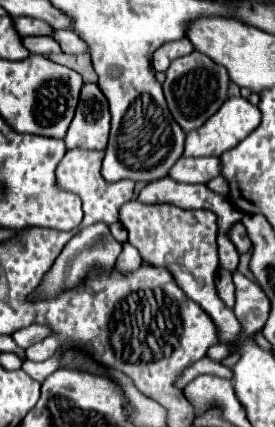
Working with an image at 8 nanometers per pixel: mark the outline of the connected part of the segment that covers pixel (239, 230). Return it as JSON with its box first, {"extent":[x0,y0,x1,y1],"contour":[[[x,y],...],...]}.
{"extent":[229,222,251,254],"contour":[[[237,222],[237,224],[231,228],[229,236],[231,236],[231,242],[237,246],[239,254],[245,254],[245,252],[251,250],[251,240],[249,240],[247,230],[245,230],[245,226],[243,226],[241,222]]]}

